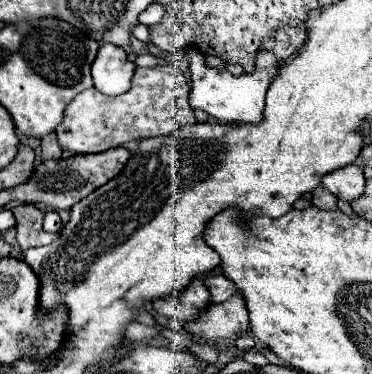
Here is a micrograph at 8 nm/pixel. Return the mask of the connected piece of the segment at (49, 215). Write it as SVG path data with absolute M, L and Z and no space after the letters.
M46 212L46 218L44 218L44 230L46 232L58 232L62 228L62 222L60 222L60 216L58 212Z

